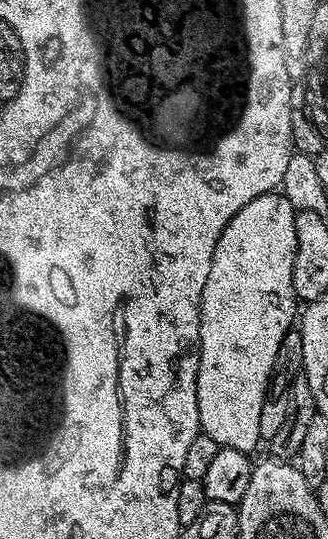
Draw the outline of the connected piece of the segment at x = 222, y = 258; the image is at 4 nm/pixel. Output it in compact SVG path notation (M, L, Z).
M281 191L266 192L260 198L252 198L228 226L224 226L224 234L220 234L220 242L216 242L216 254L212 254L212 270L208 270L208 282L204 282L204 294L200 302L200 366L198 367L198 409L200 410L201 431L217 442L219 448L231 448L241 452L253 453L253 448L260 444L260 406L264 406L266 389L270 386L270 377L274 375L276 350L280 350L280 342L284 342L284 334L295 327L296 317L300 312L300 301L294 294L292 286L292 262L296 258L296 209L292 202Z

